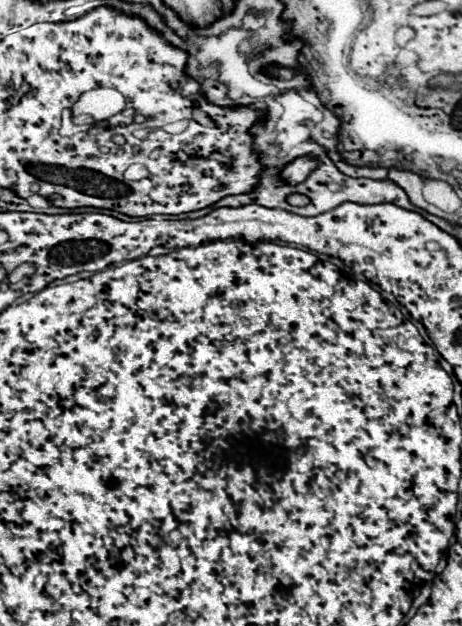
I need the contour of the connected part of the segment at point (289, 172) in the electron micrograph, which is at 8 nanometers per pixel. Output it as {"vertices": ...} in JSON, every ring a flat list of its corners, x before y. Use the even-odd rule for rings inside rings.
{"vertices":[[298,156,296,160,284,164,284,168,280,170,280,180,284,180,286,184,300,184,316,168,318,168,318,160,314,156]]}

